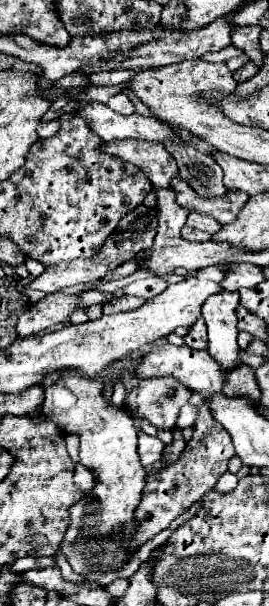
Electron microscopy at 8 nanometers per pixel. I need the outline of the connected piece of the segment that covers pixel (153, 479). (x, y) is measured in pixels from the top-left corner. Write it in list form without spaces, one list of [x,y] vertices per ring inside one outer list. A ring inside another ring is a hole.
[[[208,402],[198,406],[198,418],[194,422],[194,438],[186,444],[184,452],[172,466],[162,468],[156,476],[148,476],[148,486],[144,486],[144,498],[136,508],[136,522],[140,522],[140,530],[136,530],[136,542],[132,542],[132,552],[136,552],[142,544],[146,544],[154,534],[170,528],[170,522],[184,514],[192,504],[200,502],[202,496],[214,488],[220,474],[226,472],[228,460],[236,454],[232,448],[230,434],[216,422],[212,416]]]

